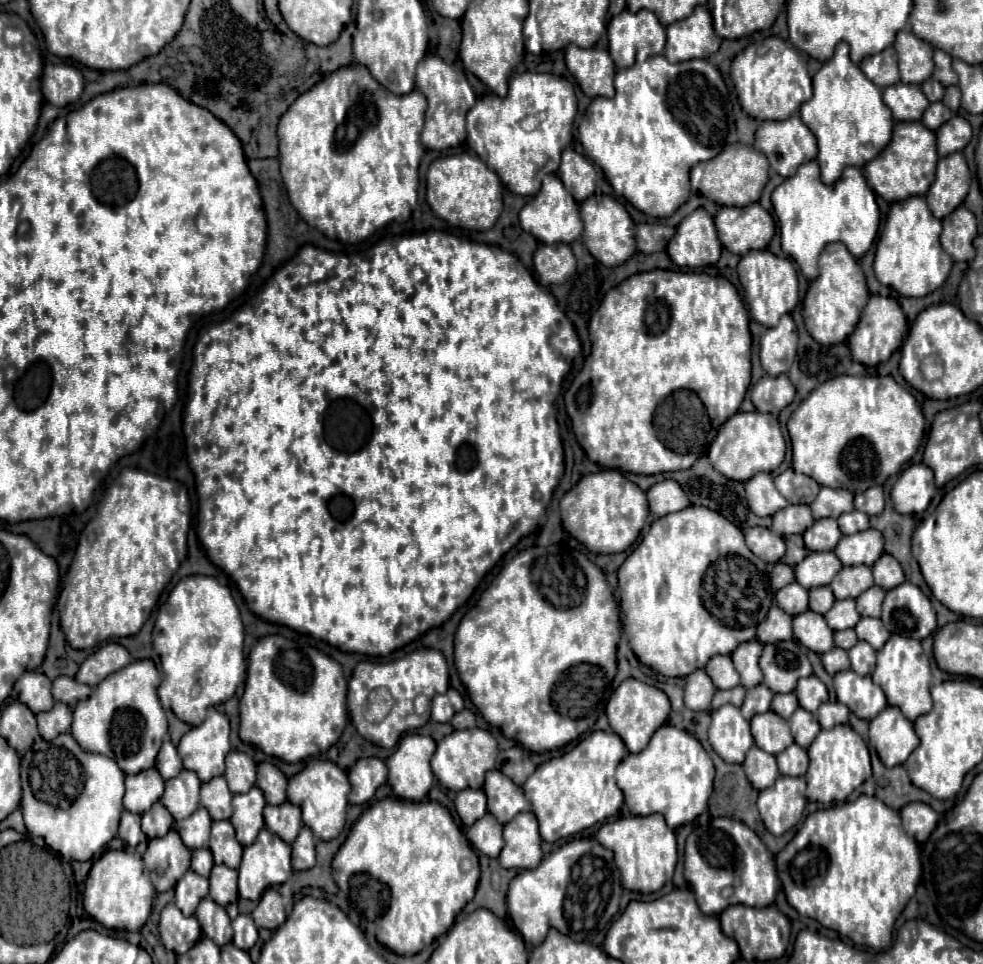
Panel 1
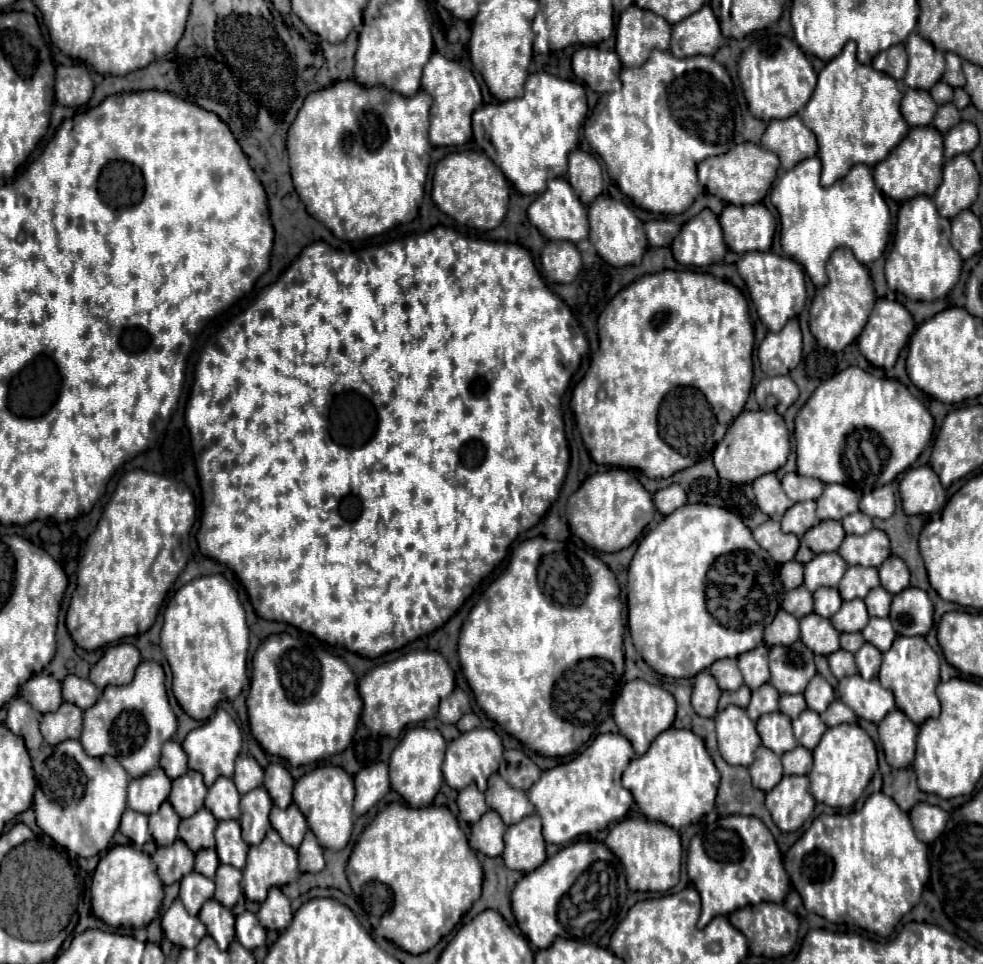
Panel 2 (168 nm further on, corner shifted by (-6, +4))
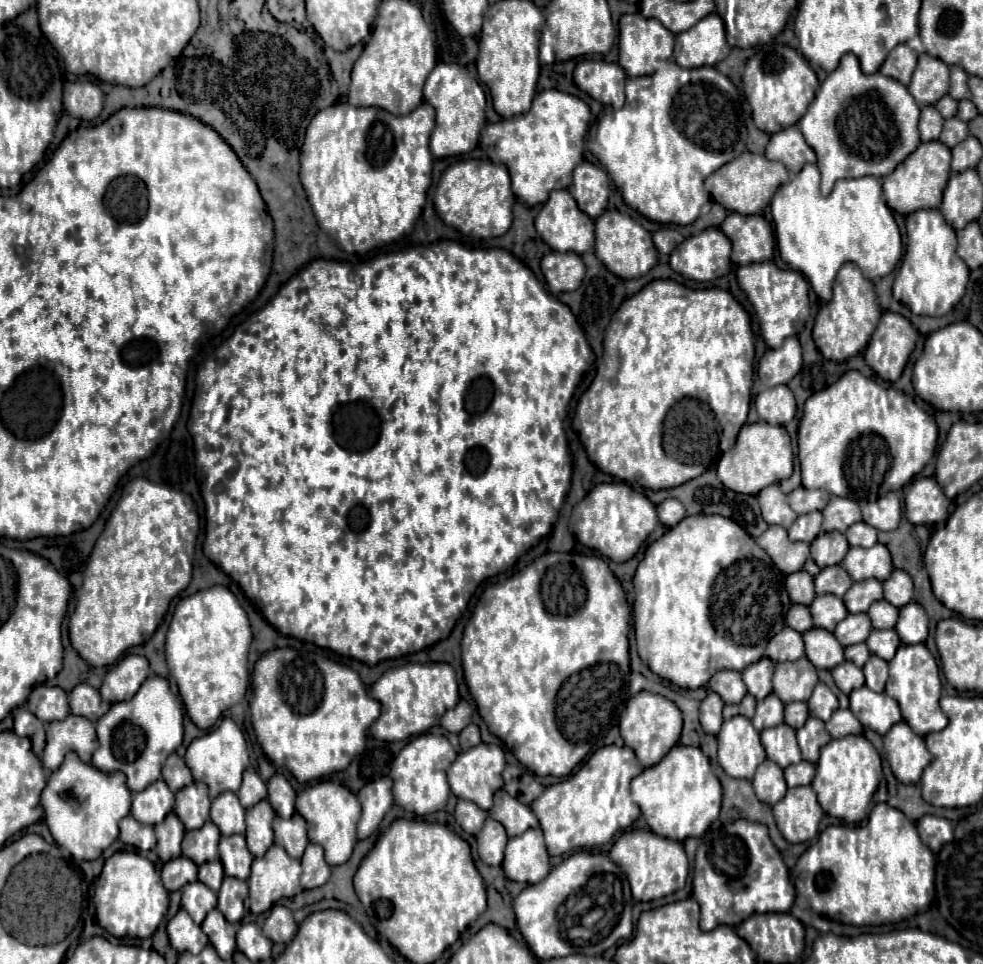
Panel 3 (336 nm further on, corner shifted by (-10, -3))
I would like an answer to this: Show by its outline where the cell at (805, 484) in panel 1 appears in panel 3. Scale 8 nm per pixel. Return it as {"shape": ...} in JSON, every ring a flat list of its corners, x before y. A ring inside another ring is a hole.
{"shape":[[805,487,793,489,787,499,791,509,801,515,801,513,811,513,811,511,821,511,829,503,829,493,827,491,809,491]]}

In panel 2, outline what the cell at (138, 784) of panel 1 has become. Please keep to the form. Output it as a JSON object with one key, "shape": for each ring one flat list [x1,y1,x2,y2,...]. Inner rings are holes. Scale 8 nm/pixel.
{"shape":[[155,768,147,776,131,780,127,804,131,810,149,816,159,810,159,806,167,800,169,792,171,792,171,780,163,772,163,768]]}

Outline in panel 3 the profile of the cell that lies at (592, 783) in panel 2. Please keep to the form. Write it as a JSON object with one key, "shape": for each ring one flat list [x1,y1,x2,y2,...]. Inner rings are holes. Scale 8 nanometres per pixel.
{"shape":[[605,745,597,749,581,769,569,779,555,783,543,791,531,809,545,833,549,855,565,855,575,849,609,843,615,833,627,829,639,817,639,805,629,797,629,781,643,771,631,747]]}

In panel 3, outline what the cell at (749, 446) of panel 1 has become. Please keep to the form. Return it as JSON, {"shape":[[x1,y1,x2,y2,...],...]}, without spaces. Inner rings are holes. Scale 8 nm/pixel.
{"shape":[[747,423,741,427,737,443,721,457,717,465,719,481,743,495,757,495,763,487,773,485,791,477,793,473,793,451,791,451,791,437,785,427,775,427,771,423]]}

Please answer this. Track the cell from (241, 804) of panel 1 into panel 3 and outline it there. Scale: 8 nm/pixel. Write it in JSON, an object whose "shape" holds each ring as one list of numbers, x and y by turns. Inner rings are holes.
{"shape":[[267,799,259,801,255,807,247,809,247,847,255,857,263,857,267,847,273,845,273,817,275,811,267,803]]}

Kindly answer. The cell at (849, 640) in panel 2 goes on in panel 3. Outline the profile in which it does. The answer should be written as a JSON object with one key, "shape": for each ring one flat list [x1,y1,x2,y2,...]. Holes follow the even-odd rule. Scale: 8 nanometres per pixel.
{"shape":[[855,643,851,647,845,647,845,659,847,661,853,661,857,667,863,667,865,661,869,659,869,649,865,643]]}

